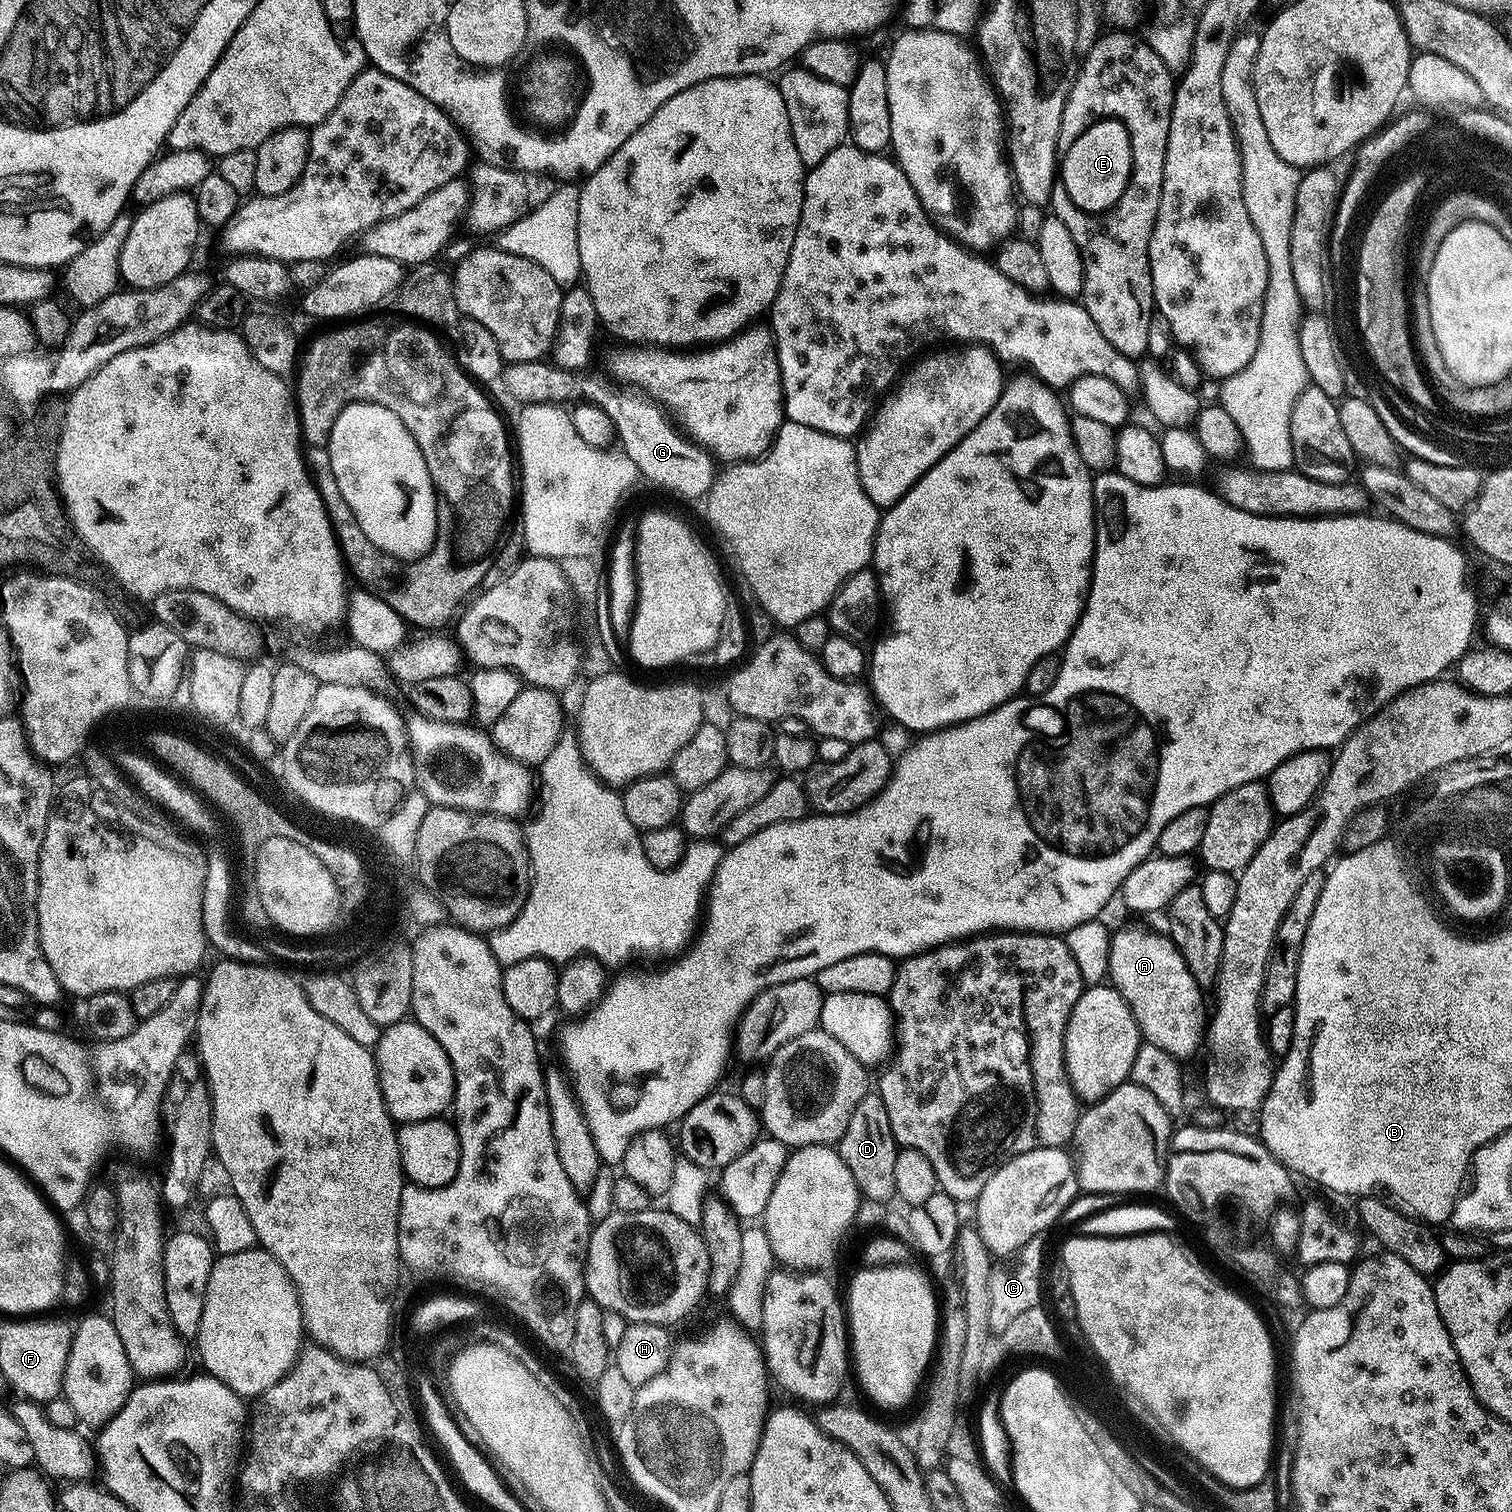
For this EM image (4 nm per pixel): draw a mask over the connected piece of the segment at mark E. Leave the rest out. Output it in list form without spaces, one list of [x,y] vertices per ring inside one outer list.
[[[1111,118],[1095,120],[1071,146],[1063,149],[1058,160],[1058,180],[1062,185],[1062,190],[1070,194],[1070,202],[1074,202],[1074,206],[1078,206],[1083,212],[1103,214],[1112,211],[1122,198],[1131,177],[1132,136],[1121,120]]]

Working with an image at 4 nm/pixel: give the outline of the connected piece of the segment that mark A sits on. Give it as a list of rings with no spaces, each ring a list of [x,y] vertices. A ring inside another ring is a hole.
[[[1124,928],[1113,935],[1110,946],[1110,966],[1108,975],[1111,987],[1117,988],[1122,998],[1130,1006],[1140,1035],[1145,1041],[1177,1058],[1185,1058],[1196,1048],[1196,1043],[1206,1036],[1206,1008],[1204,1012],[1204,996],[1202,985],[1190,974],[1182,954],[1176,948],[1172,937],[1163,931],[1151,932],[1148,928]]]

